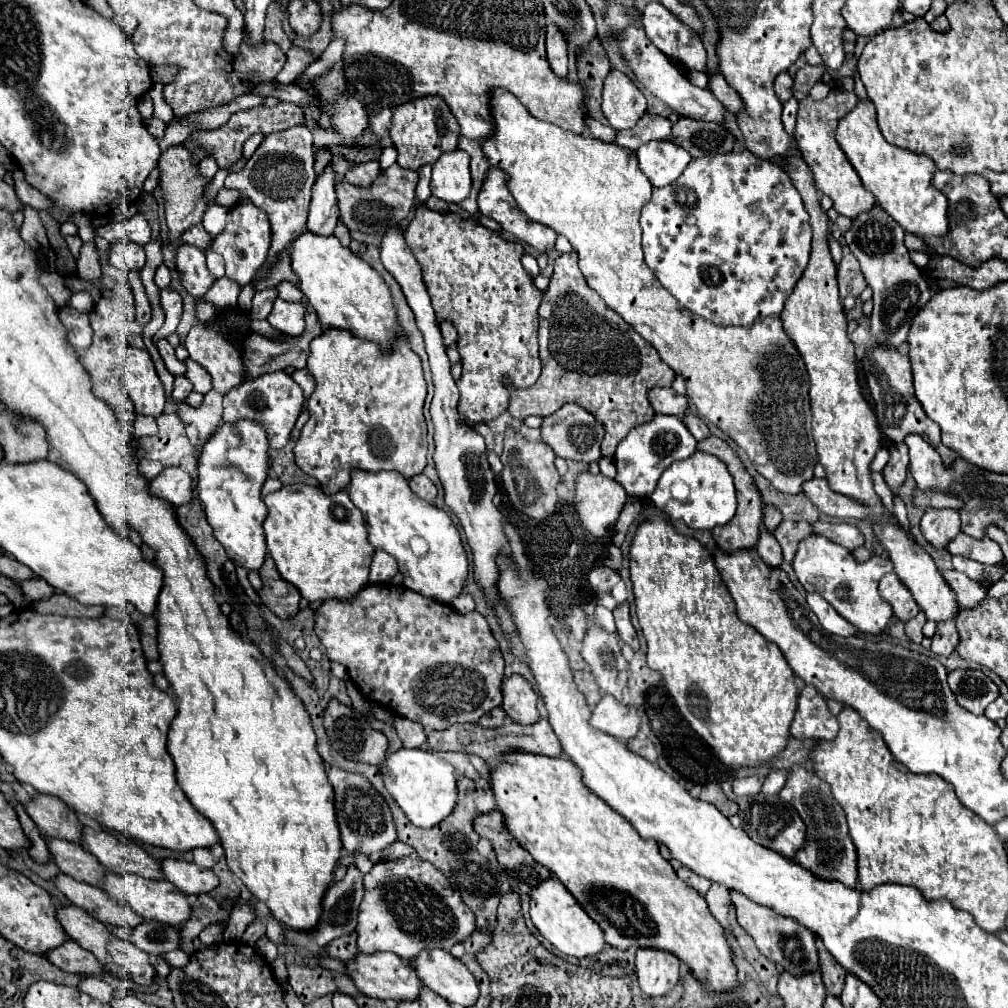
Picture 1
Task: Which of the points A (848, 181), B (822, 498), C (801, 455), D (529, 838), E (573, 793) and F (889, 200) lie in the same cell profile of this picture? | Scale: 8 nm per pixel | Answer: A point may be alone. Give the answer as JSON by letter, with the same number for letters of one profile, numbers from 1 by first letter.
{"A":1,"B":2,"C":3,"D":4,"E":4,"F":5}

